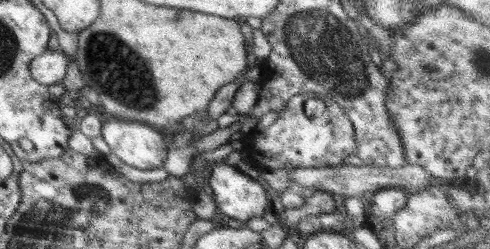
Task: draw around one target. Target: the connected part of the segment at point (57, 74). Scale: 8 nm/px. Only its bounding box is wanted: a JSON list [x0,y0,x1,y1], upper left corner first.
[29,49,67,85]

